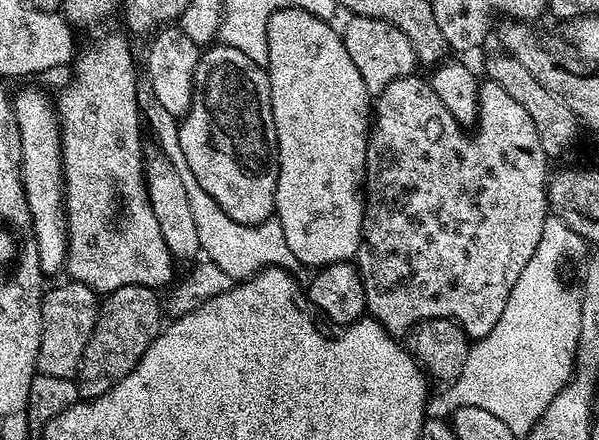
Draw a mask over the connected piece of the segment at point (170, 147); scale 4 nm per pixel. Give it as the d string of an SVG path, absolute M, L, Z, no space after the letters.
M139 83L138 107L149 135L151 132L158 143L155 144L157 151L166 156L172 166L176 166L176 174L180 174L180 182L184 182L184 191L188 193L188 207L192 209L192 219L196 222L196 234L200 238L200 249L205 259L216 262L216 266L220 266L220 270L224 270L224 274L228 274L228 278L235 282L251 280L255 274L266 268L285 268L291 274L297 273L296 270L299 271L300 268L298 259L296 254L292 254L292 250L288 250L284 226L280 226L278 219L271 218L263 224L236 222L228 218L228 214L224 214L224 210L220 210L220 206L216 206L214 199L202 189L200 182L196 182L192 169L188 162L184 162L184 154L180 150L179 121L172 114L168 114L168 110L164 110L160 102L156 102L149 83Z

